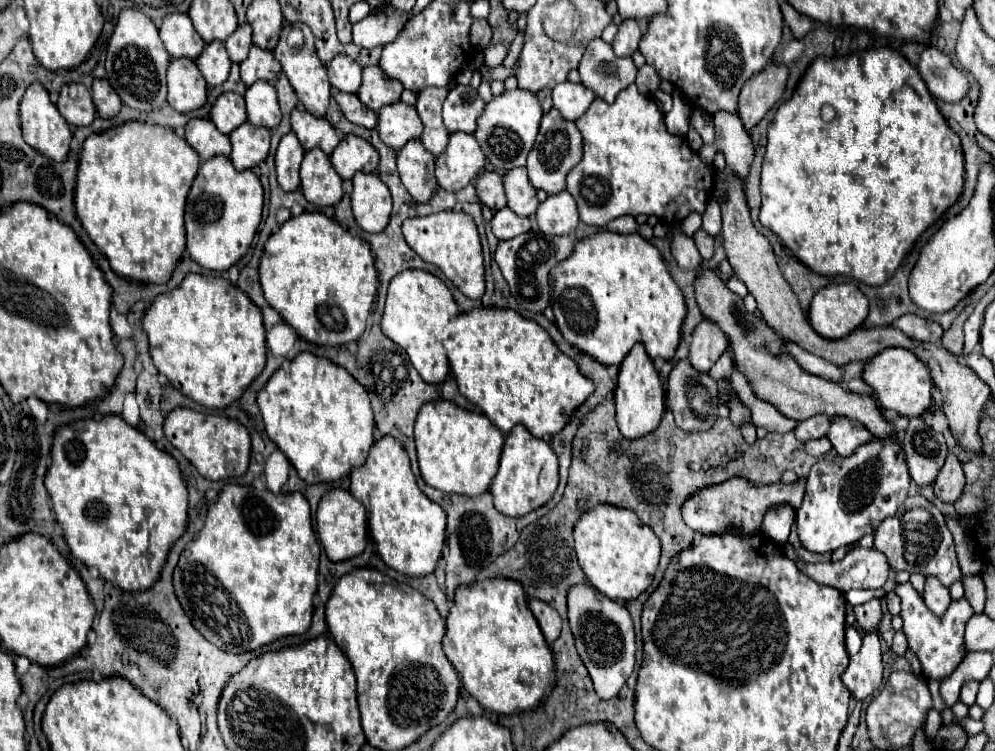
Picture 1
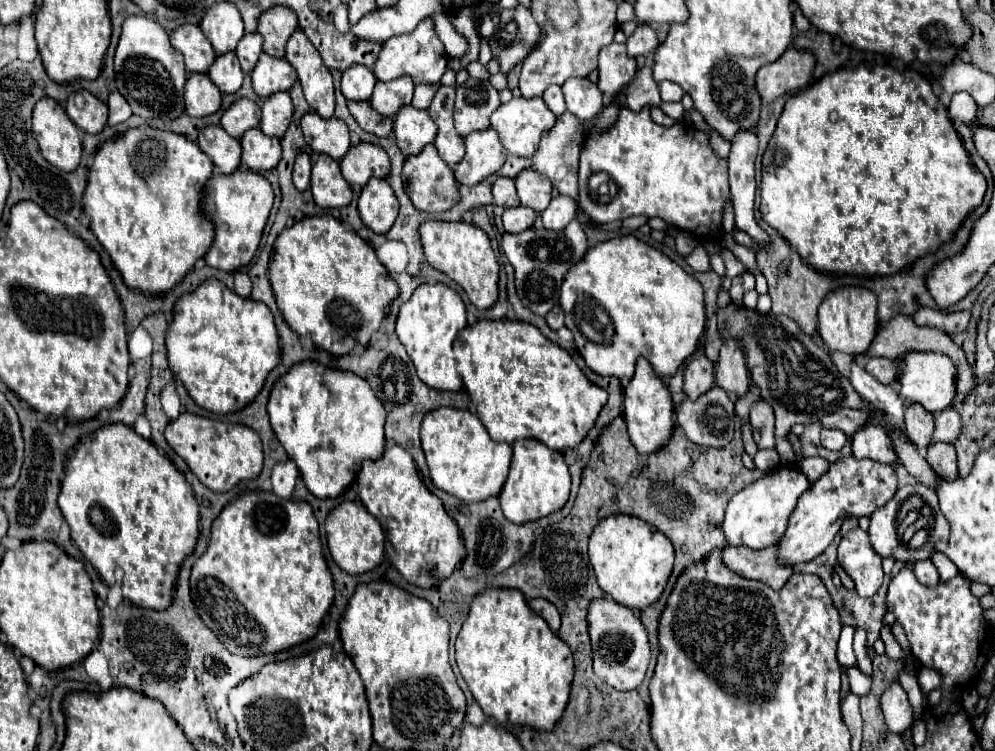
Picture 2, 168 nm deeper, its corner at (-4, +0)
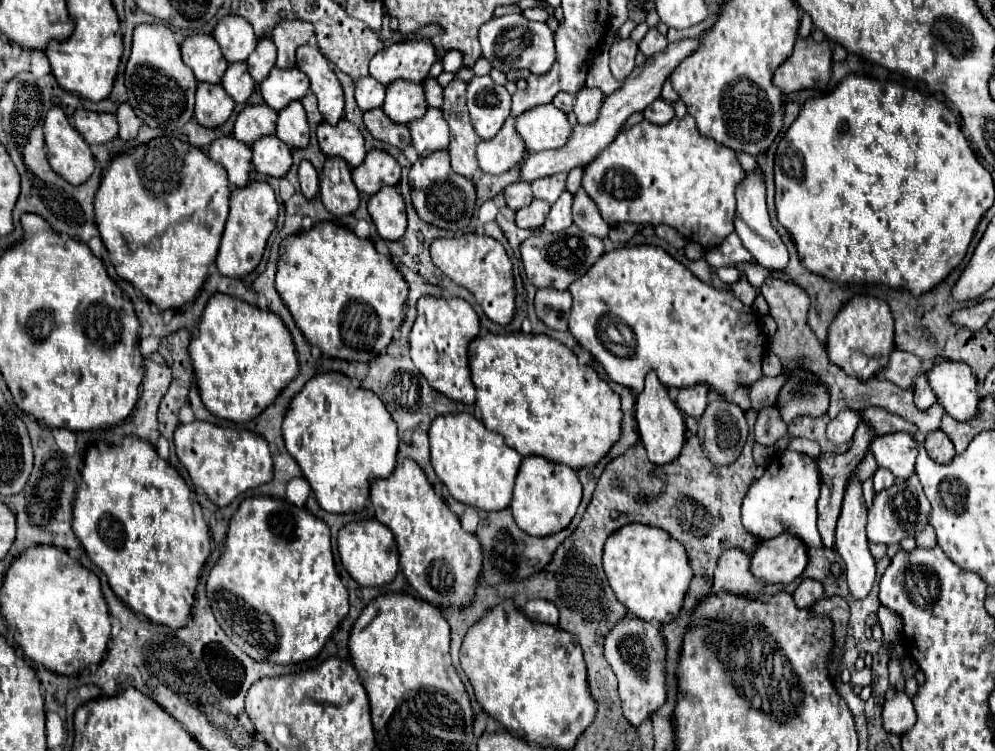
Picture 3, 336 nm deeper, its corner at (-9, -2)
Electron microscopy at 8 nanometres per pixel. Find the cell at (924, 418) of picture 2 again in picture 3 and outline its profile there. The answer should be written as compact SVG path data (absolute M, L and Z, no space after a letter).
M926 372L918 374L918 378L916 378L916 382L914 382L914 400L916 400L916 406L918 406L920 410L924 410L924 408L928 408L928 406L932 406L932 404L936 402L936 394L934 394L934 390L928 386L928 376L926 376Z

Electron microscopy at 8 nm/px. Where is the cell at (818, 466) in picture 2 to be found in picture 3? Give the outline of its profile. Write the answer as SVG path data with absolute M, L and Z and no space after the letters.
M860 422L860 426L858 426L858 430L856 430L856 434L854 434L854 440L852 440L852 446L850 446L848 452L844 452L844 454L822 454L822 456L816 460L816 462L818 462L818 474L820 474L820 496L817 502L817 527L826 548L832 548L832 546L834 546L834 530L836 530L836 520L838 520L838 514L840 514L841 511L846 482L850 480L852 470L856 470L856 466L860 464L860 460L866 456L868 446L870 446L870 442L872 442L874 436L876 436L876 432L874 432L866 422Z

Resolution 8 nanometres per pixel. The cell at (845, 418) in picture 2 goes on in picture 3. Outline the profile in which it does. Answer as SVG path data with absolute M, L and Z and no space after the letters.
M874 406L868 408L868 410L862 412L862 418L864 418L864 422L868 422L876 430L878 436L890 434L890 432L898 432L898 430L916 434L916 426L912 422L904 420L898 414L890 414L890 412L882 410L882 408L874 408Z

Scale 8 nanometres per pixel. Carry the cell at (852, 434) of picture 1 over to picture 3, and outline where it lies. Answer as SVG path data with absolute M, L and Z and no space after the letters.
M908 432L876 436L870 444L870 452L874 452L878 464L892 470L898 480L908 480L914 472L918 450L914 436Z

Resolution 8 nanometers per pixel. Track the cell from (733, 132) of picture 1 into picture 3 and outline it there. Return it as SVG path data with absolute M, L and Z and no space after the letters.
M760 172L748 174L748 178L736 190L736 200L738 200L738 208L736 208L734 224L736 224L736 234L740 236L744 246L754 254L754 258L760 266L784 270L788 266L788 250L786 250L784 242L780 240L778 232L770 224L770 214L766 208L766 188L764 188Z

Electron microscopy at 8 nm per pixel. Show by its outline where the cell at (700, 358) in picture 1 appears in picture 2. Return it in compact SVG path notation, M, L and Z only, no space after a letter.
M703 350L695 352L695 356L687 362L683 392L691 400L705 394L713 386L713 368L715 368L715 364L707 358L707 354Z

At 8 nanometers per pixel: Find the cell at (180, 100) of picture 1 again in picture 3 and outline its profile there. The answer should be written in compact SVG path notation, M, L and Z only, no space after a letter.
M198 84L196 90L196 122L204 128L222 126L234 110L232 98L224 94L220 84Z

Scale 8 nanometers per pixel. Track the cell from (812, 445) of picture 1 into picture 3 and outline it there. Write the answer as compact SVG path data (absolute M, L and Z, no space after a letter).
M842 410L834 420L830 420L826 434L834 444L844 444L852 440L858 424L860 424L860 412Z

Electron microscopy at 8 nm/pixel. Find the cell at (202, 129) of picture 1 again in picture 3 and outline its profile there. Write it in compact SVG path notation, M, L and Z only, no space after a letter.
M234 136L218 138L210 144L210 158L226 168L232 188L244 188L248 184L252 158L248 144L238 142Z

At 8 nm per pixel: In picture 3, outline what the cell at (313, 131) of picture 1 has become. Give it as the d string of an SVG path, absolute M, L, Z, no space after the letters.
M344 118L336 126L322 122L316 134L320 150L326 156L340 156L350 164L350 168L356 168L360 166L360 162L364 162L364 136L360 134L360 130L356 130L356 126L352 126L352 122Z

